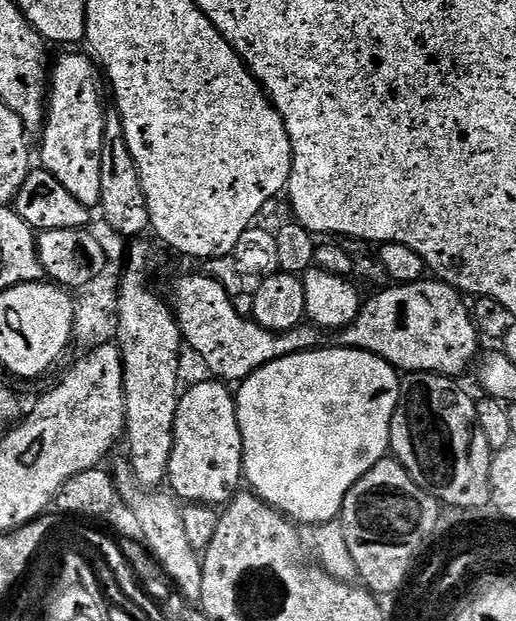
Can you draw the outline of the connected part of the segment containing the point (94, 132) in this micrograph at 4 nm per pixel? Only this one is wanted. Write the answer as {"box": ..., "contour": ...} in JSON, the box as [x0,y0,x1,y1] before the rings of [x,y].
{"box":[41,51,106,207],"contour":[[[66,51],[48,73],[48,96],[45,105],[42,133],[41,168],[54,177],[64,191],[68,191],[82,206],[94,207],[99,204],[101,195],[101,151],[106,133],[106,117],[102,115],[102,97],[98,94],[96,65],[89,56],[81,57],[78,51]]]}

